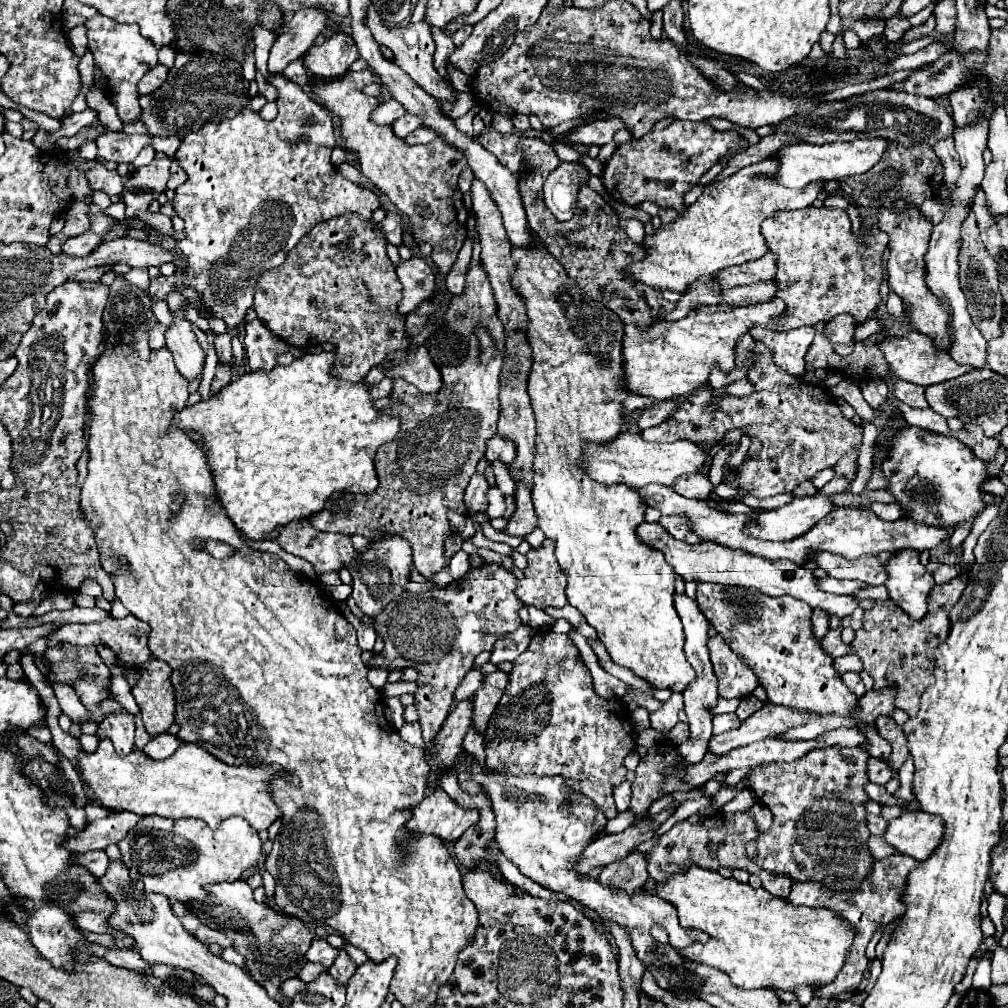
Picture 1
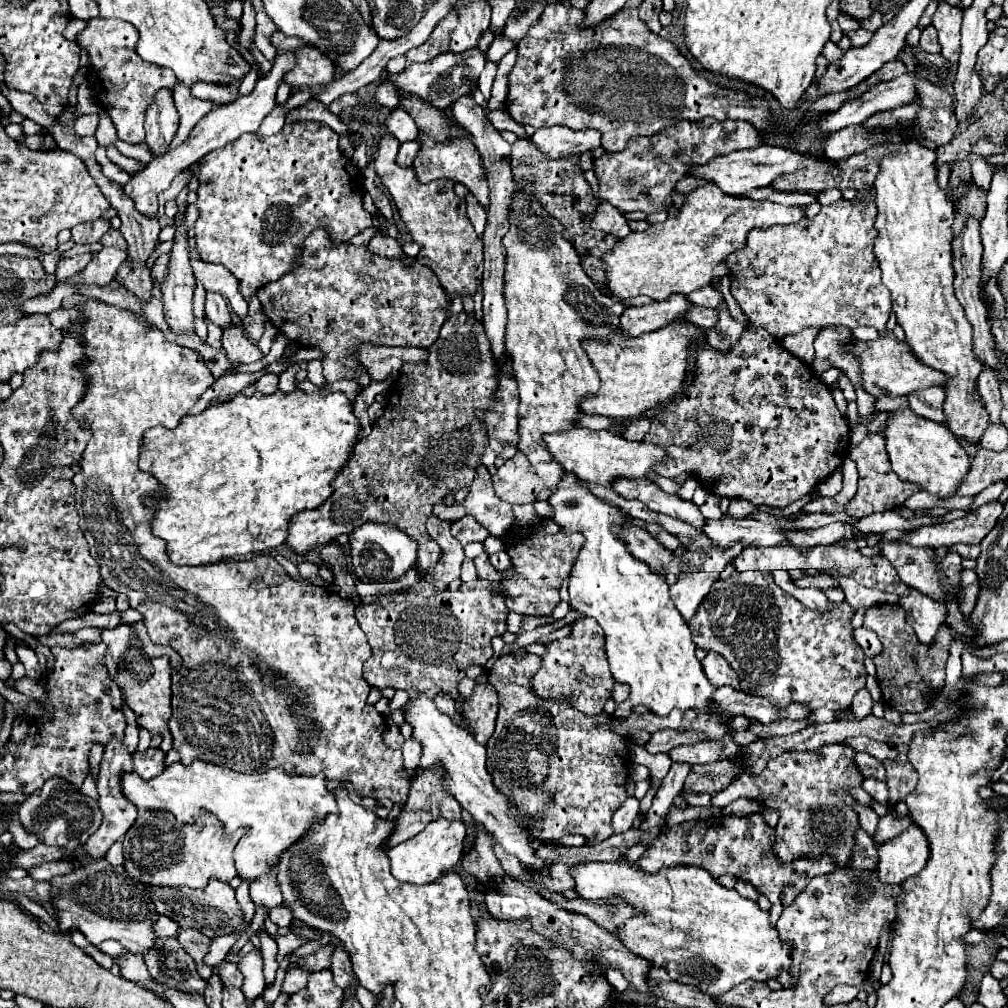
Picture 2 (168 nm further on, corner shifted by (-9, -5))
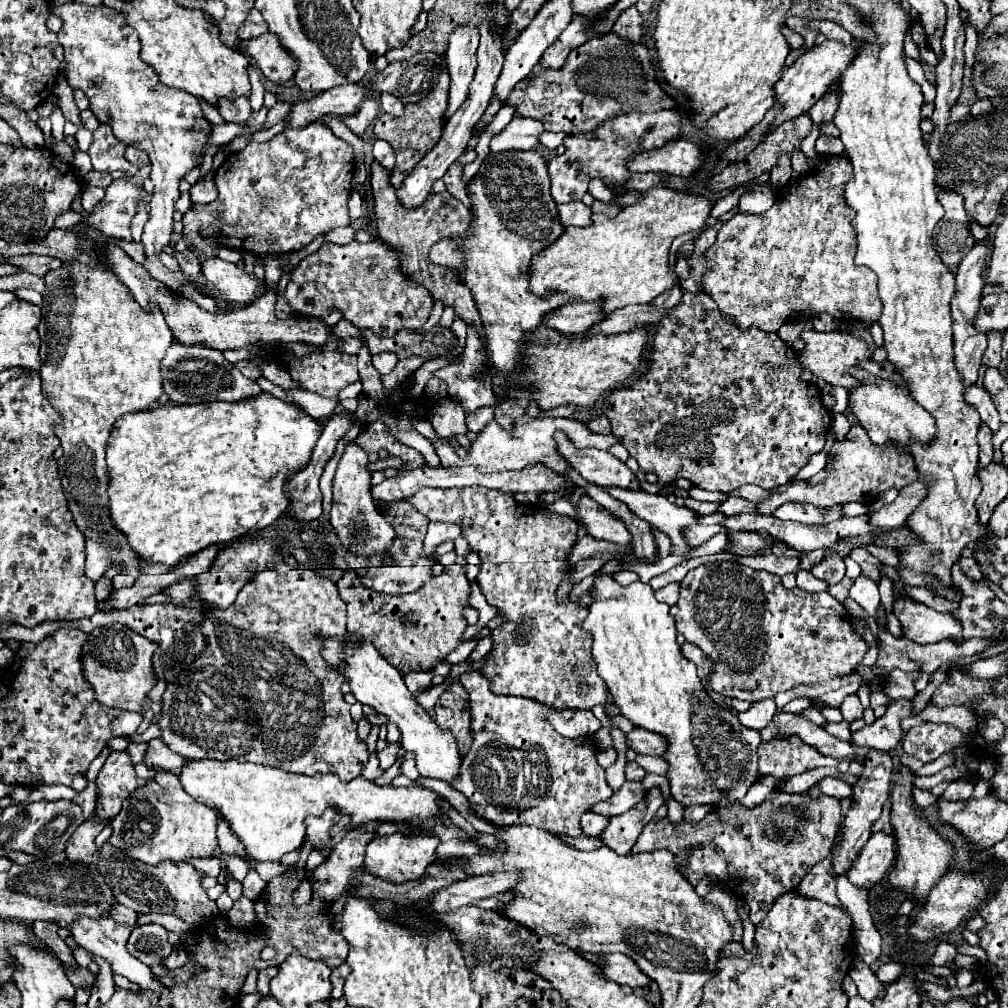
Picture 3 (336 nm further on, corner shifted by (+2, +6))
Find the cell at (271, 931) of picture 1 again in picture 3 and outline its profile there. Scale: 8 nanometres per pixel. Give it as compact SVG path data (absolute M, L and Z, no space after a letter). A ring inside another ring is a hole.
M106 842L98 848L98 872L104 876L104 882L110 886L112 896L118 904L126 908L134 908L136 912L156 912L156 914L174 914L182 918L188 926L204 924L208 916L218 916L216 902L206 896L202 888L202 878L196 868L188 862L172 862L162 860L158 866L148 866L140 860L126 856L122 850Z

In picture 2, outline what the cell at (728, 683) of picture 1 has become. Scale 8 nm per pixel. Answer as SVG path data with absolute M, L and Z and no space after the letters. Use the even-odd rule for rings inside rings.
M713 651L707 653L707 657L701 661L703 665L703 671L707 675L707 679L713 683L713 687L733 687L739 691L739 679L737 675L733 673L733 669L729 667L729 663L723 659L723 655L717 655Z

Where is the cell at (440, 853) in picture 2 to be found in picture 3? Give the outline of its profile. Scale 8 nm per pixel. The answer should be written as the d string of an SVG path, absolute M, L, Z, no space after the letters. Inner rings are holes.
M390 834L390 836L382 836L382 838L374 838L364 852L364 864L362 868L366 872L370 872L372 876L378 878L386 878L392 884L404 884L410 880L416 880L424 874L426 866L432 864L432 856L436 850L436 844L440 840L436 838L428 838L422 834L416 836L400 836L400 834Z

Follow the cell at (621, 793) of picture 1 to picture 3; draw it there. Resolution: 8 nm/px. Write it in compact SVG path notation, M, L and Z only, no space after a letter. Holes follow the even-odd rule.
M584 812L584 816L582 816L582 822L580 822L580 826L582 826L582 834L584 836L598 836L602 830L604 830L604 824L608 822L608 818L606 816L594 816L594 812Z

